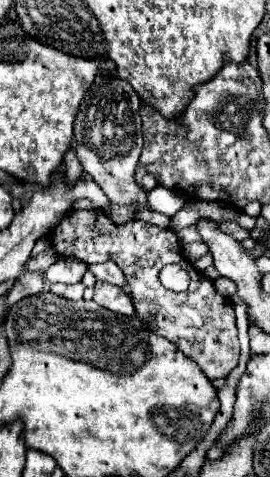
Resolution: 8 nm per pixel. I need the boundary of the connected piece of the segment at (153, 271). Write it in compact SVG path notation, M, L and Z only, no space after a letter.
M73 210L53 228L51 242L61 256L73 256L85 264L113 260L123 270L125 280L131 286L135 316L151 332L167 338L185 352L185 356L193 358L211 380L227 378L229 372L237 368L239 340L231 300L219 296L213 282L191 264L185 264L185 270L191 276L187 292L169 292L159 282L159 270L165 264L175 262L183 266L183 256L179 254L181 246L173 230L157 228L139 220L115 226L101 210Z

